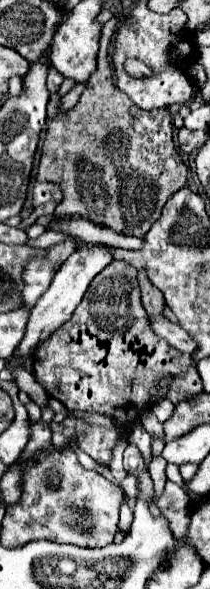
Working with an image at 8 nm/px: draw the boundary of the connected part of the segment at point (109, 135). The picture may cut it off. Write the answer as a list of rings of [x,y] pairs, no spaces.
[[[111,18],[103,24],[99,54],[97,54],[97,72],[87,82],[79,102],[63,114],[57,114],[47,124],[47,134],[43,140],[41,164],[37,168],[39,182],[55,182],[63,190],[63,202],[57,206],[55,214],[61,216],[79,216],[95,220],[101,226],[113,228],[125,236],[145,236],[149,228],[159,220],[165,202],[181,188],[187,186],[187,166],[173,144],[173,124],[167,110],[141,110],[137,108],[127,94],[123,94],[111,82],[111,66],[107,60],[107,46],[111,32],[115,32],[117,18]]]

